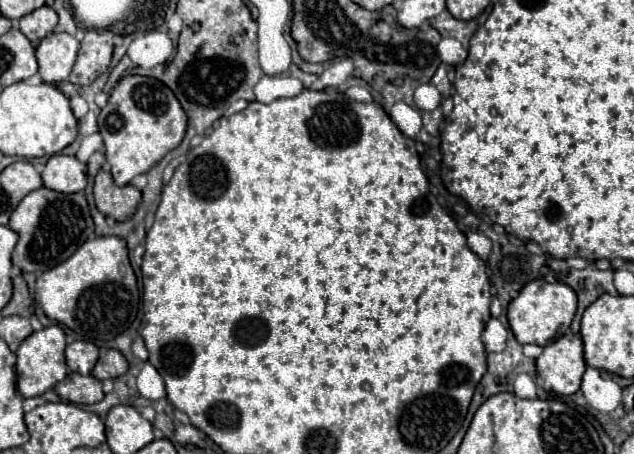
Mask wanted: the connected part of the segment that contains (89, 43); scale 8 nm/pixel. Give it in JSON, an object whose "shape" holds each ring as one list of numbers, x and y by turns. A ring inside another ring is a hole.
{"shape":[[88,29,80,43,78,59,68,81,74,85,90,85,96,77,100,77,108,69,112,59,112,39,112,31]]}

